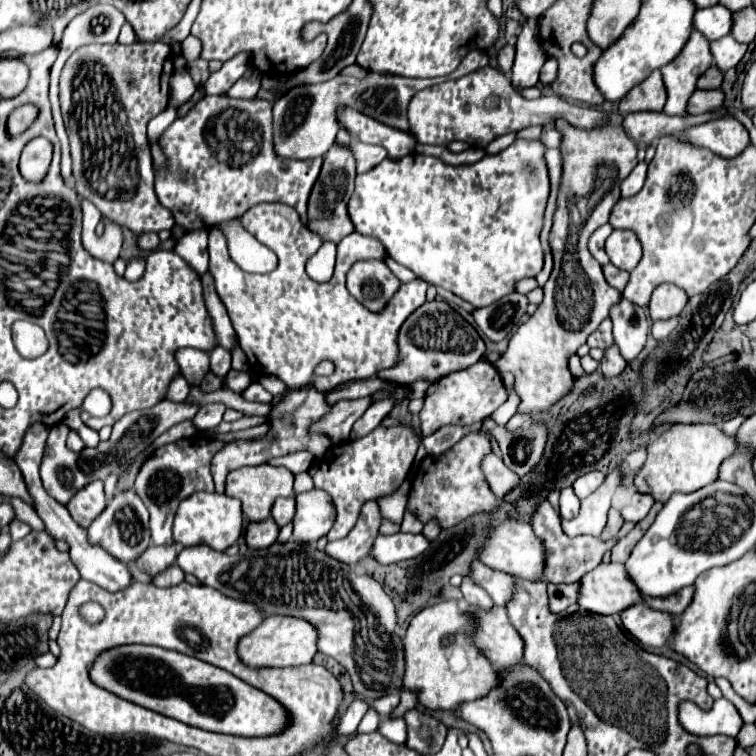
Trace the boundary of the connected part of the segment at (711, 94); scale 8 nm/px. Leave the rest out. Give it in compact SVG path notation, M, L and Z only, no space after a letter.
M694 91L694 97L690 97L688 111L692 115L702 115L702 113L712 113L718 111L724 105L724 91Z

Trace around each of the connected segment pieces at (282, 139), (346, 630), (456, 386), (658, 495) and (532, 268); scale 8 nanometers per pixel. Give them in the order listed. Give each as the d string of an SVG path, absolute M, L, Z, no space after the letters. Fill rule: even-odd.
M472 51L462 65L452 71L446 77L434 77L434 79L412 79L412 77L402 77L402 75L390 75L390 73L370 73L364 79L354 79L348 77L348 81L340 81L340 75L316 83L316 85L296 85L288 89L276 103L274 103L274 145L276 153L288 159L312 159L312 157L322 157L332 143L336 141L336 133L340 129L340 119L338 119L338 109L342 107L352 107L358 109L360 113L396 127L408 131L408 119L406 119L406 109L408 101L412 95L424 87L450 81L450 79L460 79L476 69L482 69L488 65L488 55L484 51Z
M288 541L284 545L274 543L268 549L250 551L244 555L234 555L234 557L214 551L208 545L184 547L180 551L176 563L180 565L180 569L184 573L196 575L202 585L214 587L228 597L250 601L250 603L258 605L266 615L292 615L292 617L302 617L302 619L310 621L312 625L316 625L318 651L336 659L350 673L354 691L358 695L366 697L368 701L380 699L384 695L390 695L390 693L396 693L402 689L406 661L404 661L402 639L394 633L394 627L396 627L394 603L372 577L356 575L348 565L340 565L326 553L316 551L314 545L296 545L294 541ZM370 609L376 609L376 625L374 627L370 625L368 615L364 615L364 611L368 613ZM350 611L362 611L362 653L358 653L358 647L356 647L356 621Z
M478 361L468 369L454 371L436 381L436 385L430 385L426 391L424 407L420 411L422 437L428 437L430 433L444 425L472 425L484 419L486 415L492 415L504 401L506 401L504 385L500 373L494 369L492 363Z
M676 423L648 445L648 459L634 483L640 493L650 493L656 501L666 503L674 493L692 493L708 483L714 483L720 473L720 465L736 455L738 441L726 435L714 423Z
M516 139L504 151L484 155L470 165L446 165L442 159L422 153L410 153L398 161L384 159L368 173L356 177L356 189L348 201L348 215L358 233L378 239L388 257L412 269L420 279L452 291L474 307L486 307L512 293L518 279L536 277L544 265L540 231L550 195L544 153L546 145L540 139Z

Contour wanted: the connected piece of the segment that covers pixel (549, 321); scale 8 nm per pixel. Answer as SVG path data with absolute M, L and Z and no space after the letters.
M606 113L598 129L580 129L559 118L555 126L562 133L564 173L558 193L558 209L550 233L554 271L544 285L544 301L536 313L522 323L510 337L506 353L494 363L500 373L512 371L520 405L516 413L530 417L546 413L562 401L574 387L568 359L586 343L588 335L608 317L612 305L620 303L622 293L604 279L600 263L588 251L590 233L608 223L610 211L620 199L620 181L636 167L636 143L622 129L620 113Z

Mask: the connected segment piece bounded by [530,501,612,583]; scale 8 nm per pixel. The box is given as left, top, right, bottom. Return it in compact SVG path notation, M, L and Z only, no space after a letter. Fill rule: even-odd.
M544 501L544 505L540 505L540 509L536 511L534 519L532 519L532 529L534 533L544 541L546 545L546 571L544 577L548 583L572 583L582 579L588 571L596 569L602 563L602 557L606 551L610 551L612 543L602 541L600 537L592 537L592 535L578 535L578 537L568 537L562 527L560 527L560 517L556 515L556 511L552 509L552 505L548 501Z

